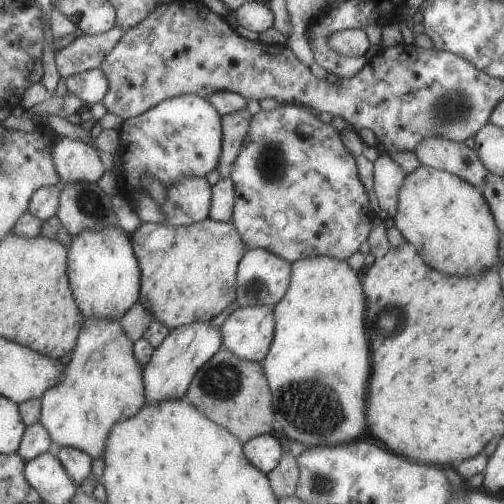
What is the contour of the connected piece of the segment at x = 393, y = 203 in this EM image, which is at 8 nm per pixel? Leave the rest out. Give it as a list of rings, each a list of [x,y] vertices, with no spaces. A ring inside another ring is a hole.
[[[381,151],[373,165],[374,188],[379,205],[392,218],[398,210],[399,190],[406,180],[407,172],[384,151]]]

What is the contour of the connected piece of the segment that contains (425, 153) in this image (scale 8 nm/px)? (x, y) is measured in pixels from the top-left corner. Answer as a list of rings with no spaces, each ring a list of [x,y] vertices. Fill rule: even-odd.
[[[443,137],[425,138],[414,150],[422,165],[463,178],[481,189],[488,172],[475,149]]]

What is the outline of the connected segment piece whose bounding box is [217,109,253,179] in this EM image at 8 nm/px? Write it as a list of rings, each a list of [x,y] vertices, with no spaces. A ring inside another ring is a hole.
[[[248,109],[221,116],[223,141],[219,163],[217,164],[220,178],[230,178],[234,161],[242,150],[252,117]]]

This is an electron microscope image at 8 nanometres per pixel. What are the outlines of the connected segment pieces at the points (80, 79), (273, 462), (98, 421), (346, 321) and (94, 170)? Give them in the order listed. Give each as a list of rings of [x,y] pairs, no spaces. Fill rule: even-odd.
[[[90,69],[86,72],[68,77],[66,80],[67,89],[85,100],[90,108],[96,102],[103,102],[103,98],[109,89],[109,80],[104,71]]]
[[[260,435],[243,443],[246,458],[263,473],[269,473],[278,466],[284,450],[276,437]]]
[[[92,317],[84,321],[83,327],[79,332],[79,339],[77,340],[76,346],[73,348],[73,355],[68,364],[66,364],[65,377],[58,383],[49,388],[41,398],[41,417],[39,423],[48,431],[51,442],[54,447],[72,447],[81,451],[86,452],[93,459],[103,458],[107,440],[112,430],[112,427],[120,421],[128,420],[132,418],[146,403],[145,399],[145,386],[143,383],[143,366],[138,362],[135,357],[133,344],[126,336],[124,330],[120,325],[118,319],[98,319]]]
[[[316,255],[303,258],[291,264],[291,279],[286,294],[273,307],[275,314],[275,333],[268,354],[261,362],[273,396],[273,407],[275,412],[275,425],[282,430],[288,438],[302,442],[306,447],[330,446],[347,443],[356,440],[366,434],[366,392],[368,392],[368,380],[370,380],[370,344],[366,334],[366,299],[362,282],[358,271],[354,271],[348,262],[328,255]]]
[[[63,136],[56,139],[52,158],[61,186],[77,182],[97,183],[106,172],[96,150],[78,139]]]

